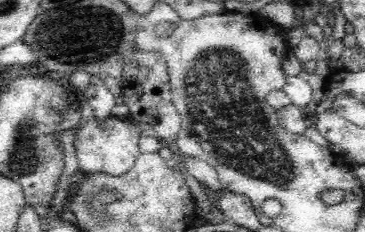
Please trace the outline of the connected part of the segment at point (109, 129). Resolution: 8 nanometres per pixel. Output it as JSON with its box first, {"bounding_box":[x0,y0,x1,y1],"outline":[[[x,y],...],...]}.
{"bounding_box":[71,113,143,175],"outline":[[[97,113],[91,118],[81,119],[71,130],[71,144],[75,148],[75,160],[78,170],[88,172],[108,172],[113,175],[122,175],[133,168],[141,154],[141,138],[143,132],[139,124],[130,117],[109,115],[99,117]]]}

